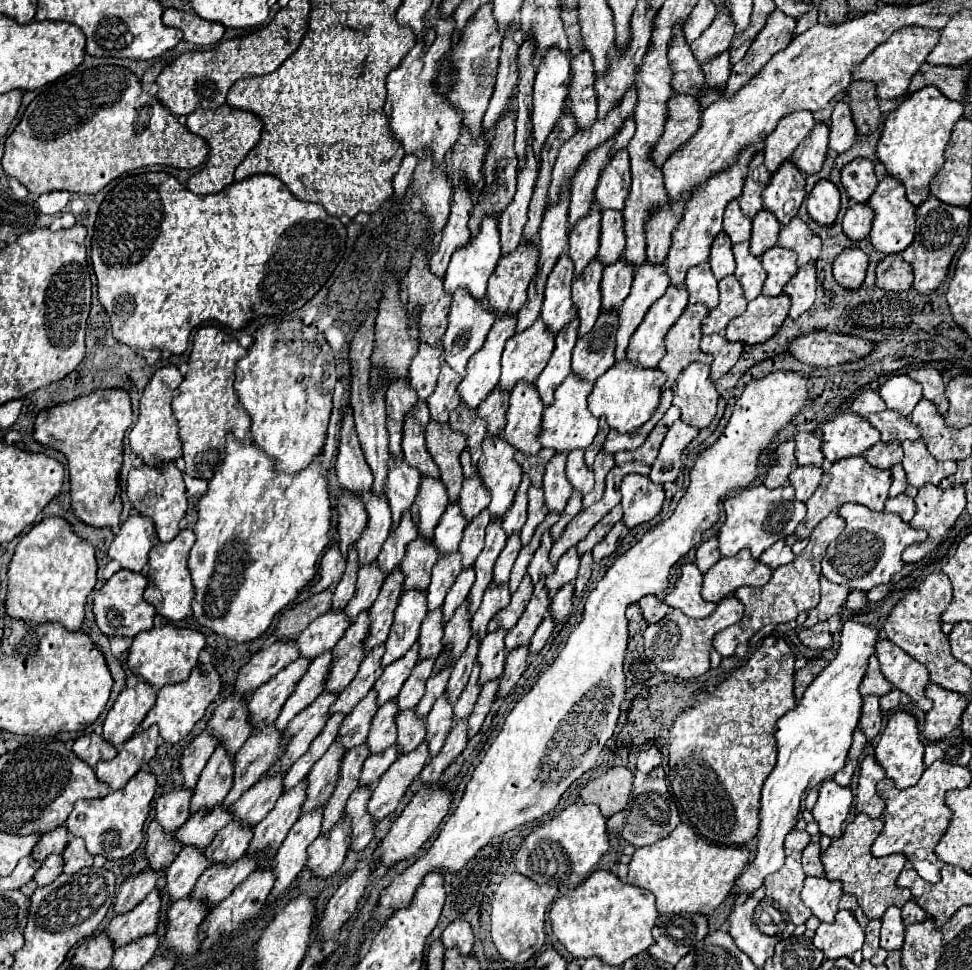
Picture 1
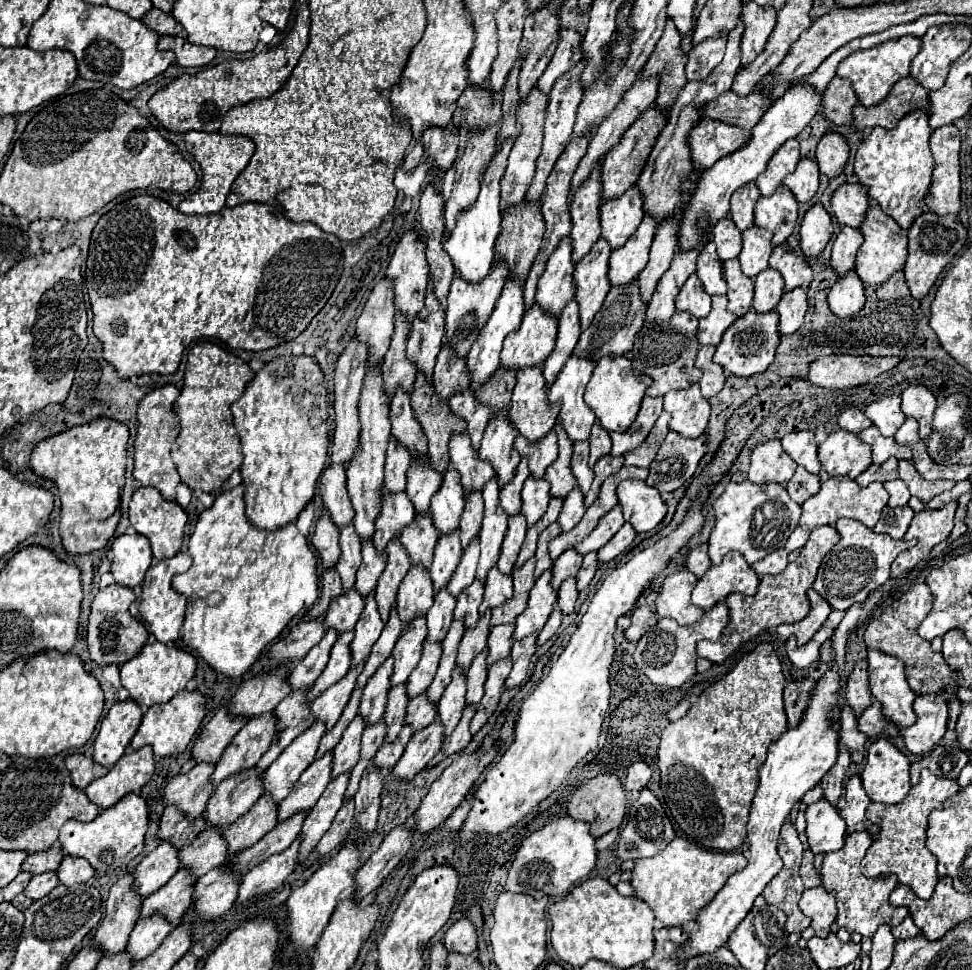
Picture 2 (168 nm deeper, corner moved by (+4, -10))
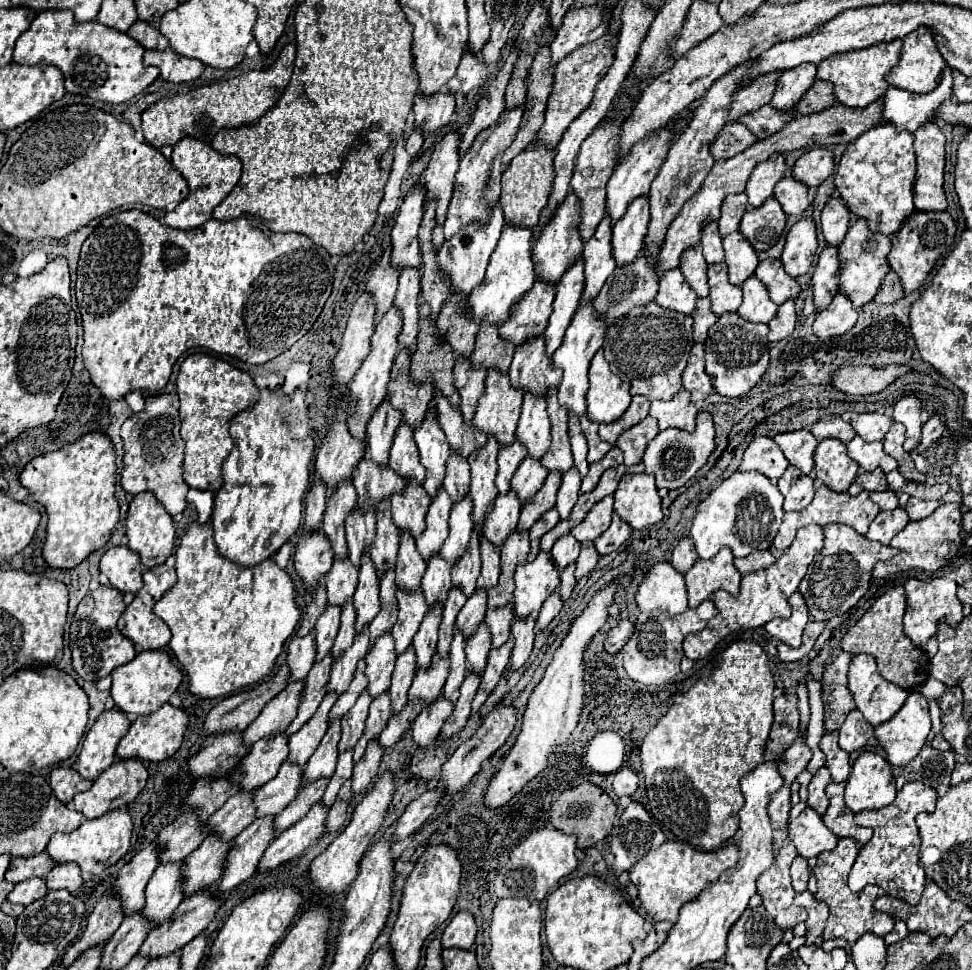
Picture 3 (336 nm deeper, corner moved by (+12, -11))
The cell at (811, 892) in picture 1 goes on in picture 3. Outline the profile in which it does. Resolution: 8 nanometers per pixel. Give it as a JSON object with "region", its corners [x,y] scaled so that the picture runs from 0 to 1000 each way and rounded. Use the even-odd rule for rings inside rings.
{"region":[[[831,918],[819,922],[817,932],[829,936],[829,940],[831,940],[831,948],[829,948],[829,955],[831,955],[829,973],[837,973],[837,969],[840,969],[840,967],[846,963],[846,959],[848,959],[848,953],[850,953],[850,946],[852,946],[852,936],[850,936],[850,932],[842,930]]]}

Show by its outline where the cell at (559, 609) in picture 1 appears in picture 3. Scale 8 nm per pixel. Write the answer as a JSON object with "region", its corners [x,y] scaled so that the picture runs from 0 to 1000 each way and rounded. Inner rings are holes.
{"region":[[[586,581],[586,584],[582,584],[578,590],[576,590],[576,614],[578,614],[578,619],[584,619],[586,616],[586,612],[588,612],[588,608],[591,608],[591,604],[593,604],[593,596],[591,596],[591,588],[593,588],[593,581]]]}

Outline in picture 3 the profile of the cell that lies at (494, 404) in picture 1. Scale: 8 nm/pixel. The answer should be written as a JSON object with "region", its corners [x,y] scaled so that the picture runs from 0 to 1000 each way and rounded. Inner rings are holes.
{"region":[[[496,332],[494,340],[490,344],[490,357],[488,357],[488,363],[484,365],[484,371],[488,377],[492,377],[492,375],[496,375],[500,379],[510,377],[514,384],[523,384],[529,361],[531,361],[531,357],[527,353],[514,348],[510,334]]]}

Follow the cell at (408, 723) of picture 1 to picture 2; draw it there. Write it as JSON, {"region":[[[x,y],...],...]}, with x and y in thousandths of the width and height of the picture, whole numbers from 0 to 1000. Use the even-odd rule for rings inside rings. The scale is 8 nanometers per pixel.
{"region":[[[434,714],[434,716],[430,716],[430,719],[426,719],[426,721],[420,723],[416,747],[422,747],[426,754],[434,754],[447,741],[449,741],[449,727],[444,727],[438,721],[438,714]]]}

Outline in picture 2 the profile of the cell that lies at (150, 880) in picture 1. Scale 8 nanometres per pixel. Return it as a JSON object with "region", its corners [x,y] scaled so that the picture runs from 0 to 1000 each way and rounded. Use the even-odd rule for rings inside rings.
{"region":[[[165,869],[136,900],[138,914],[136,919],[144,925],[152,925],[163,919],[175,904],[183,898],[183,877],[177,869]]]}

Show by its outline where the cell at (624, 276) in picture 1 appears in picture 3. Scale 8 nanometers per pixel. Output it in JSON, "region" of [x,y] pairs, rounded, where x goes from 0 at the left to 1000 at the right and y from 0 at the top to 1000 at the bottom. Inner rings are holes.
{"region":[[[667,200],[656,202],[648,208],[644,221],[632,231],[632,243],[630,243],[630,256],[632,256],[632,268],[636,274],[648,272],[654,262],[663,254],[665,235],[669,229],[669,210]]]}

